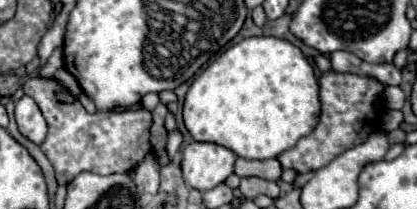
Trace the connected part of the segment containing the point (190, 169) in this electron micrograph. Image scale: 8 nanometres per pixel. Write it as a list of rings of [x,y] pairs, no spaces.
[[[191,141],[183,149],[181,171],[183,179],[189,187],[207,191],[225,183],[225,179],[233,173],[237,155],[221,145],[215,143],[199,143]]]

